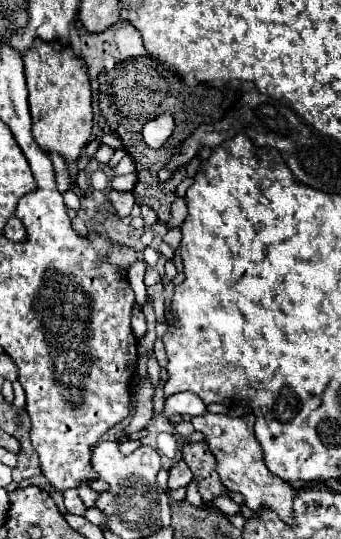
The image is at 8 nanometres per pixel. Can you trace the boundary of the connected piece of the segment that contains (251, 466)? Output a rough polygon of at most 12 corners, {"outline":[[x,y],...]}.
{"outline":[[208,412],[204,434],[216,472],[250,510],[292,520],[292,486],[264,466],[252,414]]}

